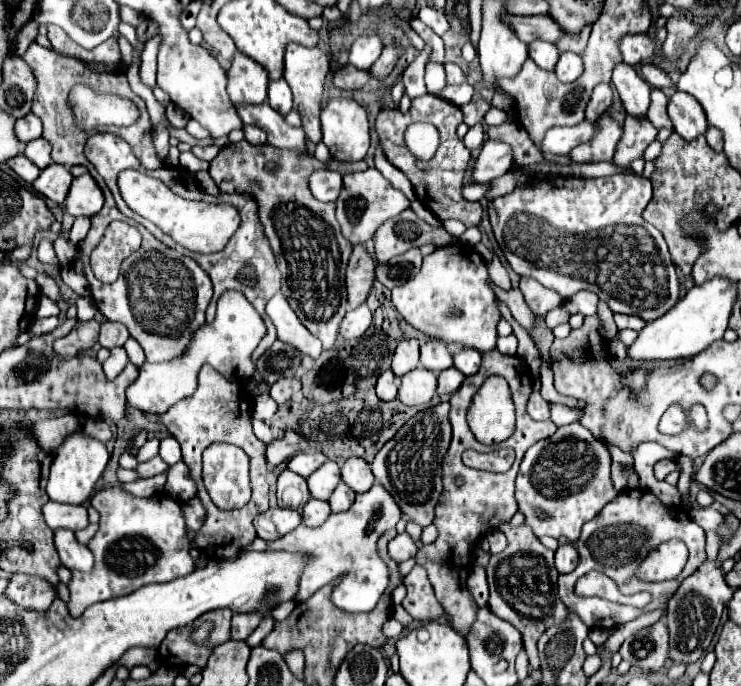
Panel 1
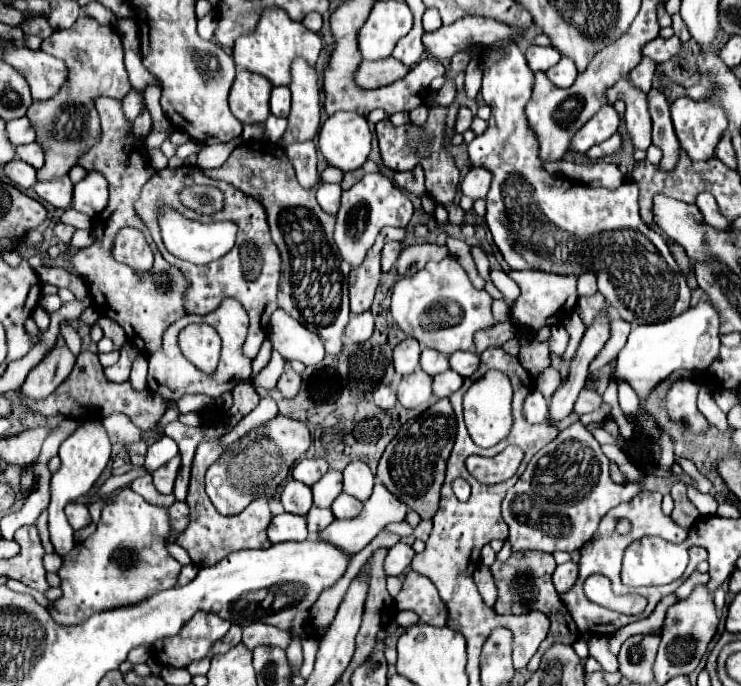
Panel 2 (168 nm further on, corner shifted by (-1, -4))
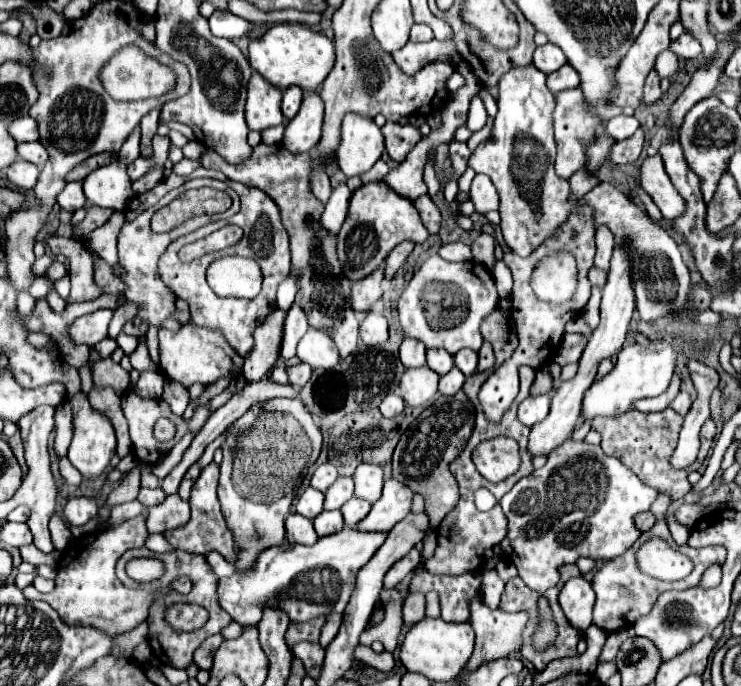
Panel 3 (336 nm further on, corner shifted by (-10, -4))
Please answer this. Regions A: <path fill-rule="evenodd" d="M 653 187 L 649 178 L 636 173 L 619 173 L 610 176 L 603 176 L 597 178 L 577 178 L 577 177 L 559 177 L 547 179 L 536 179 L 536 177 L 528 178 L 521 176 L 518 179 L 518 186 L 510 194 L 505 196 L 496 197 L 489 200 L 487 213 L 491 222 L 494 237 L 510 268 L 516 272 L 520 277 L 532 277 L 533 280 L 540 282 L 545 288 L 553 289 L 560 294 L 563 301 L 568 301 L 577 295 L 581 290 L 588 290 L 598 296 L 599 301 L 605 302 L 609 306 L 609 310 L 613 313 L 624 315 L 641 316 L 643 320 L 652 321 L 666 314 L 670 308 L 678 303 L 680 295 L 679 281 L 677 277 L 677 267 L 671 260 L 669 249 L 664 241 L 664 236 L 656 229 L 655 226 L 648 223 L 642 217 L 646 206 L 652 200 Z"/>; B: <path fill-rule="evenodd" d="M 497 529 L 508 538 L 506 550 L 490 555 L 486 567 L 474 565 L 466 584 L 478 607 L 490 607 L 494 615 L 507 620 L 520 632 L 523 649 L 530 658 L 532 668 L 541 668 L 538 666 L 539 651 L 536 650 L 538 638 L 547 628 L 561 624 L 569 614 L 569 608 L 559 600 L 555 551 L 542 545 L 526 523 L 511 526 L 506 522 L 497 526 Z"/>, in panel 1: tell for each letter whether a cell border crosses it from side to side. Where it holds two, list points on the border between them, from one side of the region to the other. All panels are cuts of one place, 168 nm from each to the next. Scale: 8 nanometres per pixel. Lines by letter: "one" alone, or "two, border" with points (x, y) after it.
A: one
B: two, border (485, 567), (484, 571), (488, 585), (488, 606)

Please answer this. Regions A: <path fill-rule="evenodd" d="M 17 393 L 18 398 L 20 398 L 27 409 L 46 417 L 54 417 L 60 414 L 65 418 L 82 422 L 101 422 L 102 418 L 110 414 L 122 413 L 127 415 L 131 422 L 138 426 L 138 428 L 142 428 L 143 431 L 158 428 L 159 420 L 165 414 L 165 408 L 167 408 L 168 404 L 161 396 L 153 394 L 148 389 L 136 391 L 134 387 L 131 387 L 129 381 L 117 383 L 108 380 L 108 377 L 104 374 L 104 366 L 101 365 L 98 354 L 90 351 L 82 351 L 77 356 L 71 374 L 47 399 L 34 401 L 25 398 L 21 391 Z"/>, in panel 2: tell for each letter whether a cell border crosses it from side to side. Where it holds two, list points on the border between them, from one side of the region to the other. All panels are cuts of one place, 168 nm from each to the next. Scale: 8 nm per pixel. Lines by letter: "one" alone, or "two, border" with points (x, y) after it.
A: one

